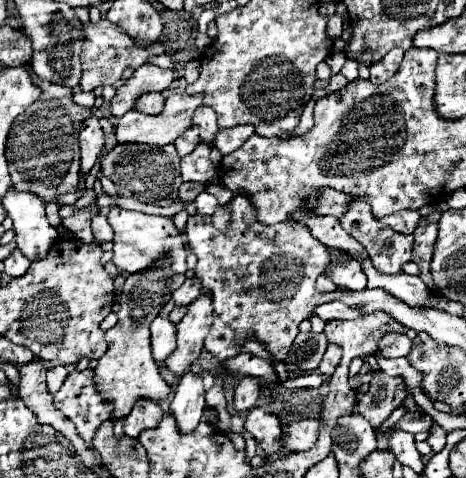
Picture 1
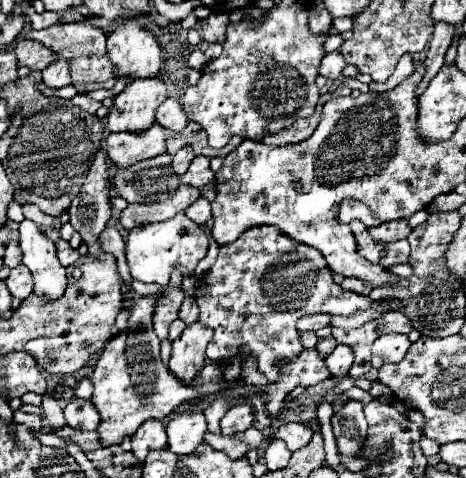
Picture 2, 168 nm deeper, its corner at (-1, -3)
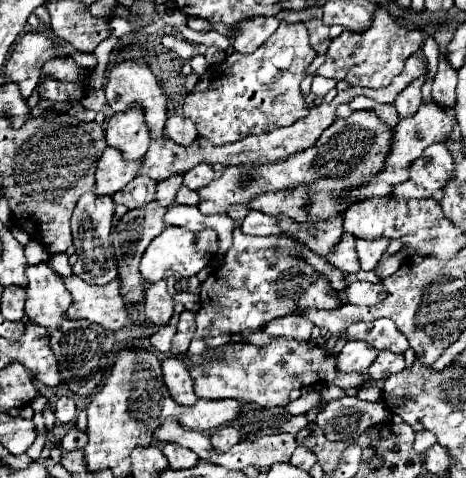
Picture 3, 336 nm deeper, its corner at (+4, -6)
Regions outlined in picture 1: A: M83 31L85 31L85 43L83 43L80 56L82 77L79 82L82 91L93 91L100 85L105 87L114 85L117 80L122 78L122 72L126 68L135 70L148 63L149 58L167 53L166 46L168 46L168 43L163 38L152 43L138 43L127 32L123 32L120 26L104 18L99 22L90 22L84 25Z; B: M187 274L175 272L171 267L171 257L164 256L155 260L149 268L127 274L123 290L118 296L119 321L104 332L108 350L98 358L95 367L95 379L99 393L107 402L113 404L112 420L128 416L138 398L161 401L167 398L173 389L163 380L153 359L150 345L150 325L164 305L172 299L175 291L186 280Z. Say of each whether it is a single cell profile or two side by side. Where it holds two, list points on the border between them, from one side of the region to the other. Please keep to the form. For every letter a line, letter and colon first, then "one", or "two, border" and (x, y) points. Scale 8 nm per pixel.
A: one
B: one

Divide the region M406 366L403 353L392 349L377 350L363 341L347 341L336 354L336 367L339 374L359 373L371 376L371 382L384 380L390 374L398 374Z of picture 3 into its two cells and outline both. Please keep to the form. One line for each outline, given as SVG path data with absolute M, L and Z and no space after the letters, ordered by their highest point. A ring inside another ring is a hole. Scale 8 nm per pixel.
M347 341L343 349L336 354L336 367L339 374L366 374L378 350L363 341Z
M392 349L378 350L375 361L372 362L369 369L366 370L366 376L371 376L371 382L384 380L390 377L390 374L398 374L406 366L403 353L393 352Z

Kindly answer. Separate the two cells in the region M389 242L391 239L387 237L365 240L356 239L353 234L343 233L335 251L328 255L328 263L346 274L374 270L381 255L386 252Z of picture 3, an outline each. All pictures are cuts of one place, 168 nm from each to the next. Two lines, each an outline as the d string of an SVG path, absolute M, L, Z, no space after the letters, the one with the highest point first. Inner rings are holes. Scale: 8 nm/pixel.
M343 233L335 251L328 255L328 263L339 269L341 273L356 273L360 271L360 263L356 249L356 236Z
M387 237L373 240L365 240L364 238L356 239L356 249L360 263L360 270L374 270L381 255L386 252L389 242L391 242L391 239Z

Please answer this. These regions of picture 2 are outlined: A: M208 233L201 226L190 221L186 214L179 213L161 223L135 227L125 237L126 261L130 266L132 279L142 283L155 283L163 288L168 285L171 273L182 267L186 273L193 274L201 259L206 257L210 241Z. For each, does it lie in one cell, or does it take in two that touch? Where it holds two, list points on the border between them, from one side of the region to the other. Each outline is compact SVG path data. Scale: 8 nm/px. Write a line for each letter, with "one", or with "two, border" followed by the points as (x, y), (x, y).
A: one

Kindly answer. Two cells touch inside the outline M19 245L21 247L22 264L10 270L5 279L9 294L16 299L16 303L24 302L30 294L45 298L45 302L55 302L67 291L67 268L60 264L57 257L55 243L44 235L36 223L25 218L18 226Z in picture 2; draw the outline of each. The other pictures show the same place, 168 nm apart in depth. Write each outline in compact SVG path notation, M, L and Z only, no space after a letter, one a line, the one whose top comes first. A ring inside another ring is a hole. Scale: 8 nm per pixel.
M25 218L18 226L22 264L33 279L33 292L55 302L67 291L67 268L60 264L55 243L44 235L36 223Z
M23 264L10 270L5 282L9 294L16 299L16 303L24 302L24 299L34 293L32 276L29 274L28 267L25 267Z

